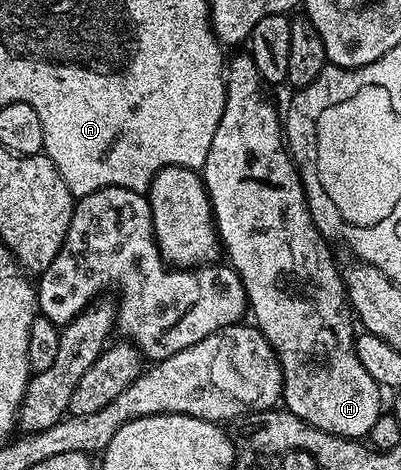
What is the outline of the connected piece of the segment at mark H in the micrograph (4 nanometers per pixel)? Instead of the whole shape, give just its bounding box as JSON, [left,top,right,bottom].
[202,54,382,438]

